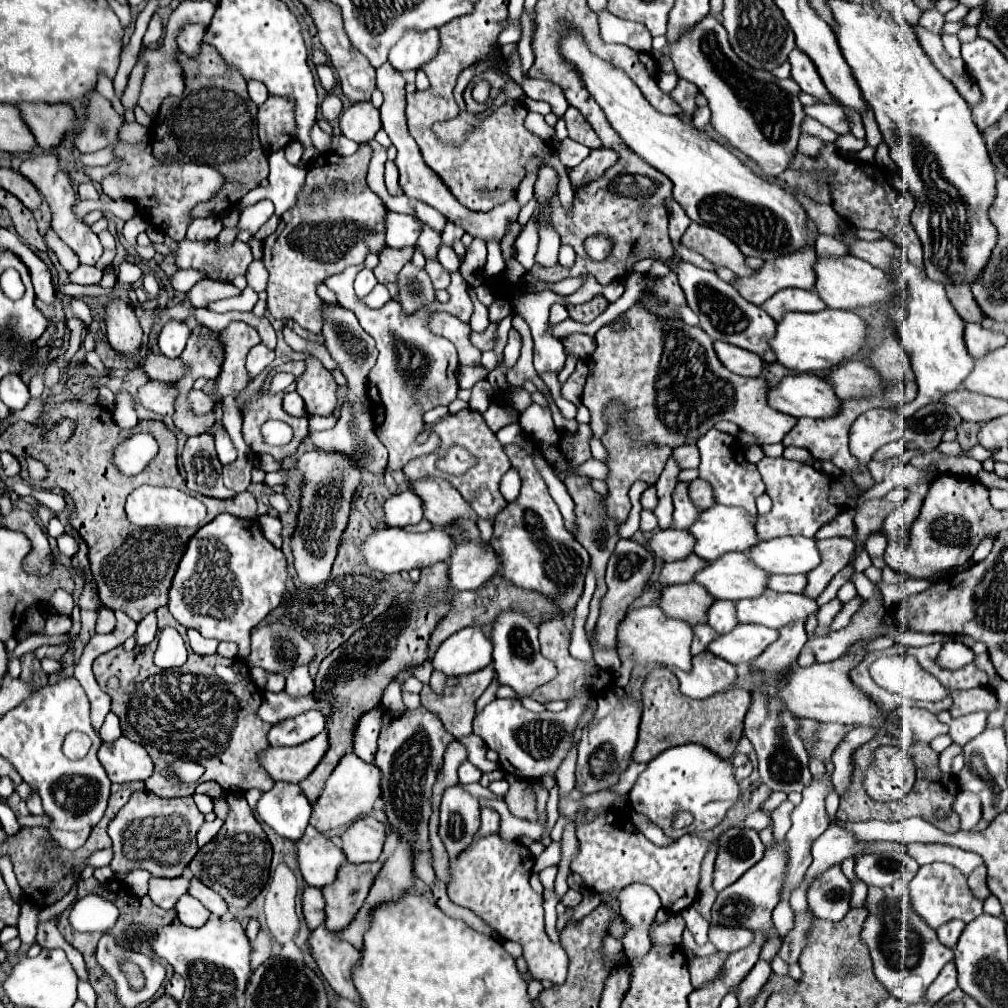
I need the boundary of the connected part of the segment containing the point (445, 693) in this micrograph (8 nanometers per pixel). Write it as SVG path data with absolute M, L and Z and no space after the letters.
M492 666L478 670L474 674L464 674L462 678L446 678L446 686L442 690L442 694L436 694L432 690L432 686L424 686L420 692L420 700L422 706L426 710L432 710L434 714L440 716L440 720L444 722L444 728L454 736L454 738L462 738L462 736L470 736L473 733L472 720L474 720L474 704L480 698L480 694L490 686L494 678L494 670Z

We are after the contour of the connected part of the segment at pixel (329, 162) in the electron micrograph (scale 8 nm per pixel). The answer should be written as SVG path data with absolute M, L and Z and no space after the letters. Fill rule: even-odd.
M360 144L352 156L338 154L320 154L308 170L306 186L302 196L310 196L310 190L322 186L328 188L330 198L318 206L308 206L308 202L300 200L294 208L282 214L280 224L274 234L264 240L264 266L270 272L268 280L268 312L274 318L292 318L304 330L312 334L320 334L322 328L322 300L316 294L316 286L324 282L324 278L342 272L348 266L358 266L364 262L368 254L378 254L386 248L386 204L374 194L366 184L368 162L372 158L372 148L368 144ZM334 180L346 180L348 192L336 192L332 188Z

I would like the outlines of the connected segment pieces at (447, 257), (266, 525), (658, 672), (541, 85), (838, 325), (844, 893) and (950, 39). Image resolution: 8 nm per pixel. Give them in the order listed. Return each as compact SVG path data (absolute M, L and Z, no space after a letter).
M442 244L442 248L440 248L440 252L438 252L438 260L440 260L440 264L442 264L448 272L458 272L458 268L460 268L460 260L456 258L454 250L448 248L448 246L444 246L444 244Z
M266 514L266 516L258 516L258 524L262 526L262 534L266 536L266 540L270 540L274 546L282 548L282 536L280 536L282 524L280 524L280 520Z
M656 666L642 684L642 722L638 728L638 744L634 748L634 762L650 762L660 752L696 742L722 758L730 758L744 730L744 716L750 708L752 696L742 688L718 692L706 700L690 700L678 690L678 678L670 668Z
M528 78L528 80L520 80L520 86L524 90L526 96L532 96L534 100L544 100L550 104L552 112L556 116L562 116L568 108L568 102L560 90L560 86L552 84L552 82L546 82L546 80L534 80L534 78Z
M820 310L820 312L788 312L784 314L782 322L776 326L776 336L770 340L772 350L776 352L776 358L780 364L784 364L786 368L794 370L794 372L818 372L818 370L830 370L834 366L838 366L842 360L852 358L854 354L858 354L860 348L864 348L868 342L868 324L854 314L852 310Z
M832 866L826 870L808 890L808 908L816 918L826 920L842 920L850 910L852 884L842 874L840 866Z
M942 34L942 44L944 44L946 52L948 52L952 58L958 58L958 56L960 56L960 40L958 40L958 36Z

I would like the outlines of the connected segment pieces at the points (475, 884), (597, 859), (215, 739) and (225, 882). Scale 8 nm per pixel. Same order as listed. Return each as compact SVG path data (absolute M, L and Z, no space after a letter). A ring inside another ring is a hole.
M482 808L482 824L474 842L450 862L448 868L448 896L454 904L472 910L504 940L514 940L524 946L524 958L536 980L550 980L562 984L568 970L566 950L552 942L544 930L542 894L536 894L528 878L532 874L534 856L526 846L500 838L500 814L492 808Z
M614 810L598 814L586 826L576 826L576 836L580 840L580 854L574 858L570 868L598 894L610 894L628 884L644 882L655 889L668 912L682 912L697 899L700 864L708 852L708 840L694 834L684 834L670 846L660 848L652 844L628 816L616 816Z
M158 638L152 644L136 646L130 652L116 646L114 650L100 654L92 664L100 688L112 694L112 712L120 718L124 736L130 738L130 734L136 734L134 742L142 744L154 760L154 774L144 782L146 790L156 796L184 794L184 790L174 788L166 780L168 766L174 760L198 762L208 772L200 782L214 780L226 792L246 792L250 788L258 788L262 792L270 790L274 780L258 762L258 754L270 746L266 742L270 724L262 722L256 714L262 702L262 692L252 684L248 666L242 660L226 660L218 654L198 656L190 652L184 666L186 670L162 670L152 662L156 644ZM216 664L230 664L234 668L238 674L234 686L220 682L214 672ZM110 676L120 678L118 690L106 688L106 680Z
M226 794L226 802L230 804L230 814L224 826L204 848L200 848L186 870L200 878L204 886L214 888L228 906L246 908L256 898L256 894L260 894L264 882L268 880L272 846L260 822L254 818L254 812L248 806L244 794Z

